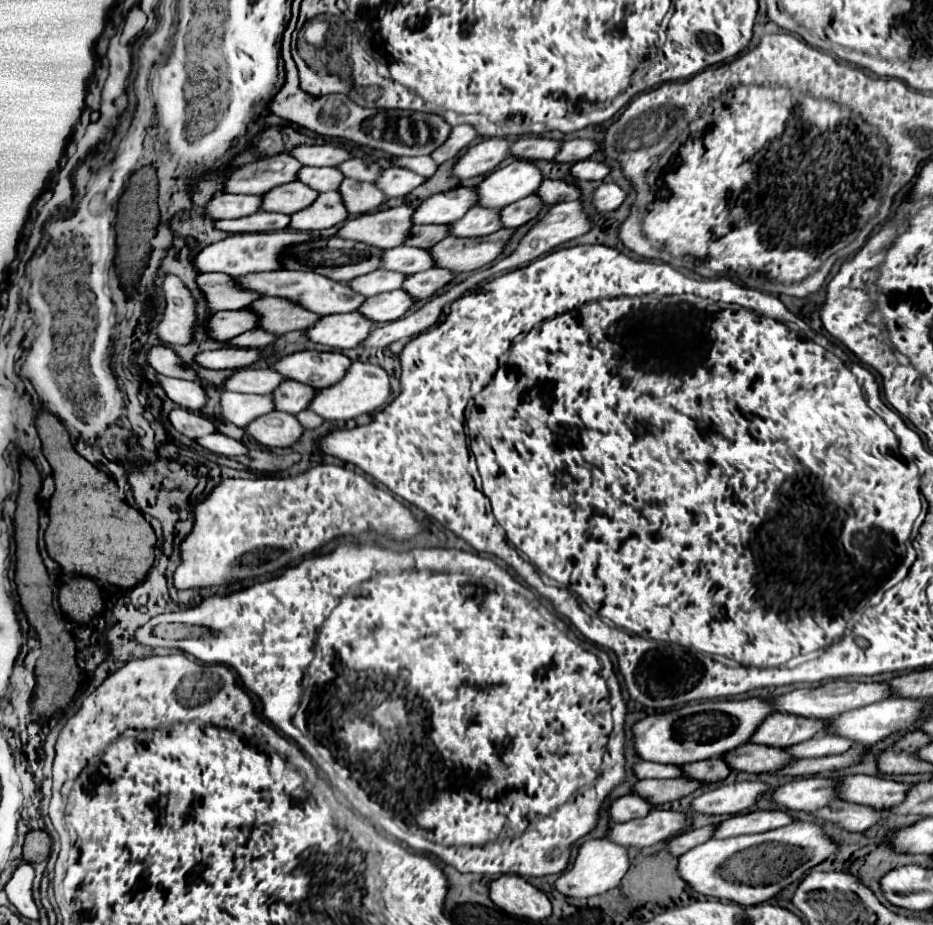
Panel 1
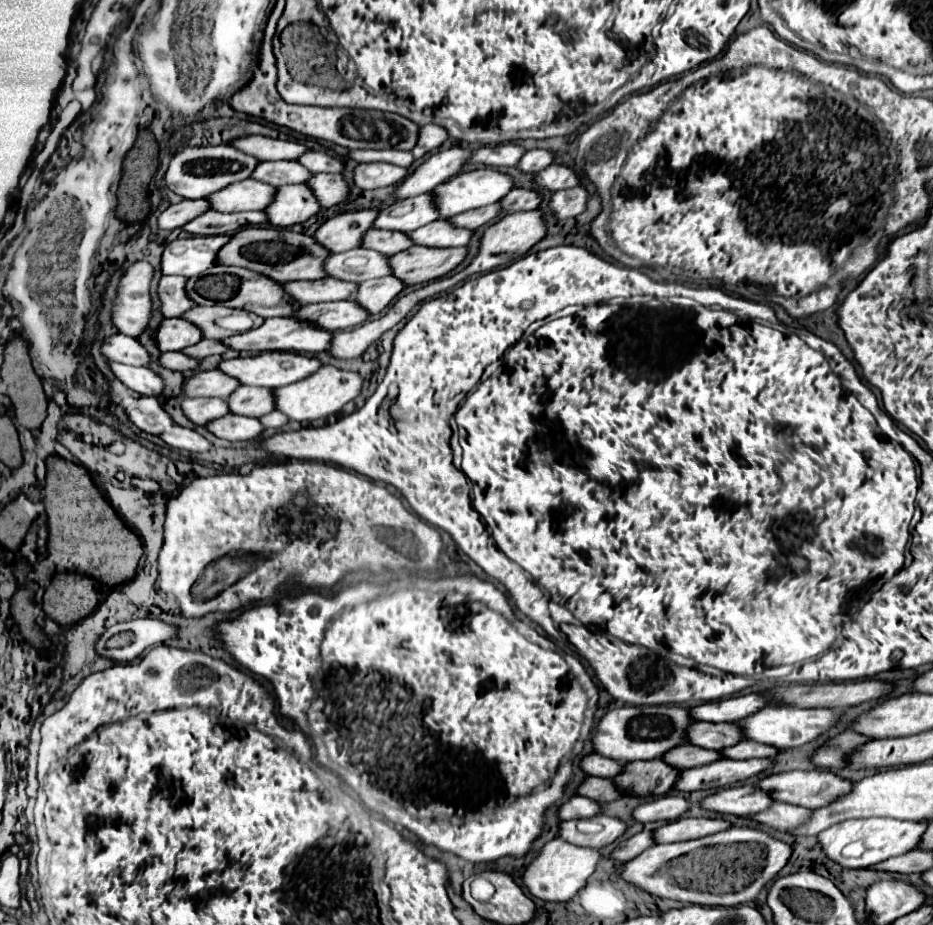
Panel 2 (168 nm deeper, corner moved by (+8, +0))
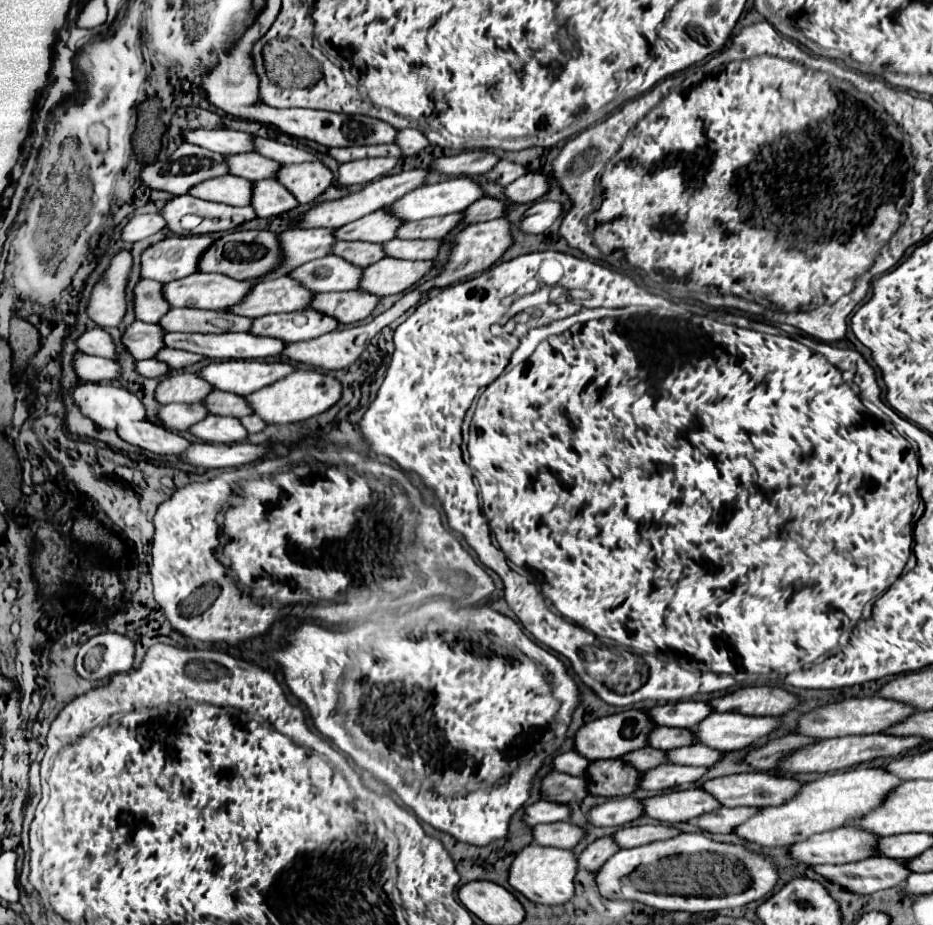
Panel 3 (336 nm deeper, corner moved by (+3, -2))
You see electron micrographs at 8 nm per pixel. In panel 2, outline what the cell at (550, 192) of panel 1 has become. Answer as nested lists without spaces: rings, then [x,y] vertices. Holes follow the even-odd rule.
[[[514,188],[506,198],[502,198],[502,206],[508,212],[520,212],[520,210],[536,210],[542,202],[542,194],[536,190],[526,188]]]

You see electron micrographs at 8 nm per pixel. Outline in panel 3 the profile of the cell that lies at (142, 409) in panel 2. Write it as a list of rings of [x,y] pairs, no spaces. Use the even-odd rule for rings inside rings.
[[[79,382],[71,398],[83,416],[89,416],[99,428],[115,430],[123,422],[145,420],[145,408],[135,394],[125,388]]]

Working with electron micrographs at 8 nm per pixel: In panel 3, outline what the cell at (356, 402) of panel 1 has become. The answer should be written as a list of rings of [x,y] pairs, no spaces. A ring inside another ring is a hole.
[[[295,370],[285,378],[269,384],[267,388],[261,388],[245,396],[251,410],[267,424],[289,424],[289,422],[307,420],[311,416],[329,410],[339,398],[341,398],[341,382],[335,380],[333,376],[325,376],[315,370]]]

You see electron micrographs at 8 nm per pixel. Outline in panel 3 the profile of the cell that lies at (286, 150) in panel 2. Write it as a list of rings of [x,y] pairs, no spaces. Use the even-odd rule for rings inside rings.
[[[197,128],[197,130],[181,130],[183,142],[207,148],[211,152],[227,154],[227,152],[251,152],[251,134],[245,132],[235,132],[227,128],[217,128],[217,130],[207,130],[207,128]]]

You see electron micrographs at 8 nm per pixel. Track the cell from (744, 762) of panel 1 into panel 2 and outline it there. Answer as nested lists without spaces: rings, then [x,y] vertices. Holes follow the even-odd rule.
[[[678,746],[678,750],[670,750],[670,754],[666,754],[664,758],[664,762],[680,770],[688,770],[692,766],[706,766],[716,760],[722,760],[722,754],[698,746]]]

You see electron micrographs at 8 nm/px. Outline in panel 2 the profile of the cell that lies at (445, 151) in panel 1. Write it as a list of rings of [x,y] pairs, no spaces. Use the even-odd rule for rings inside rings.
[[[428,124],[428,126],[422,126],[422,134],[418,138],[418,146],[412,150],[414,158],[424,158],[428,152],[440,148],[444,142],[448,140],[448,132],[446,128],[442,126],[436,126],[436,124]]]

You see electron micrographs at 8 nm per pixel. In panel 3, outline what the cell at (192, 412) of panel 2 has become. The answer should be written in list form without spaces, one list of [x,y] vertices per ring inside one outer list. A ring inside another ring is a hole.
[[[167,404],[157,410],[157,418],[161,424],[175,432],[185,432],[191,428],[191,424],[203,420],[209,412],[203,408],[203,404]]]

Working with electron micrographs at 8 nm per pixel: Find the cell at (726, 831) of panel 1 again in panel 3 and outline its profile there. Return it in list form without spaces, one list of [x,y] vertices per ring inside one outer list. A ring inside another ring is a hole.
[[[627,826],[627,828],[617,828],[611,834],[611,838],[619,848],[635,848],[635,846],[643,846],[655,840],[677,836],[677,834],[681,832],[667,826]]]

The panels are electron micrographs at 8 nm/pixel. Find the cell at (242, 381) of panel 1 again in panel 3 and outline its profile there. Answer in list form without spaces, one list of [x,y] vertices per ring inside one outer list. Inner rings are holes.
[[[173,372],[165,376],[155,388],[155,400],[157,404],[169,404],[169,402],[193,404],[201,402],[203,396],[207,396],[207,392],[211,390],[213,388],[205,380],[199,380],[197,374]]]

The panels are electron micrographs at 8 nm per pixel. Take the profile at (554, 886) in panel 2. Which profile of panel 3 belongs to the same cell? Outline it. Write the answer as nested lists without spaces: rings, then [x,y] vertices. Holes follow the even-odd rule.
[[[529,844],[521,852],[517,852],[515,860],[511,862],[509,884],[531,902],[559,906],[571,900],[575,892],[575,884],[573,884],[575,874],[577,874],[577,856],[571,850]]]

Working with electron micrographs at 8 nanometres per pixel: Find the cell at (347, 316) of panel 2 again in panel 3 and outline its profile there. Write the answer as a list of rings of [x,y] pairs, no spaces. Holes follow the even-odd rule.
[[[311,308],[287,312],[287,314],[267,314],[255,318],[249,334],[253,336],[269,336],[283,342],[301,342],[323,336],[337,328],[337,322],[331,316],[323,316]]]

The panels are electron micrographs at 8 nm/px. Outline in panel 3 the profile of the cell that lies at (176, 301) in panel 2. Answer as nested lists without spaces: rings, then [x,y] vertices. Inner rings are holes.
[[[139,280],[133,288],[133,312],[135,320],[147,322],[147,324],[157,324],[159,316],[167,312],[171,306],[159,296],[161,284],[155,280]]]

